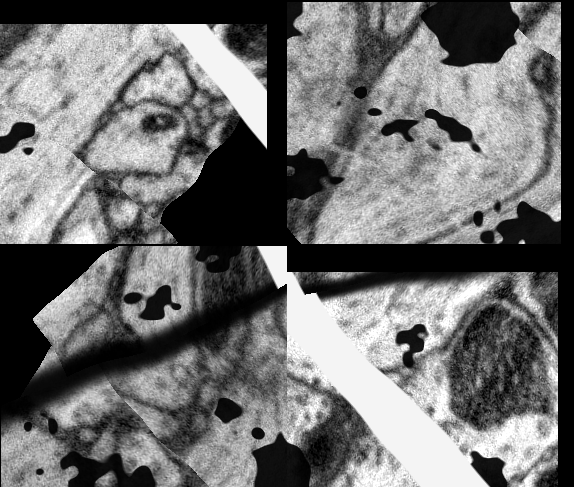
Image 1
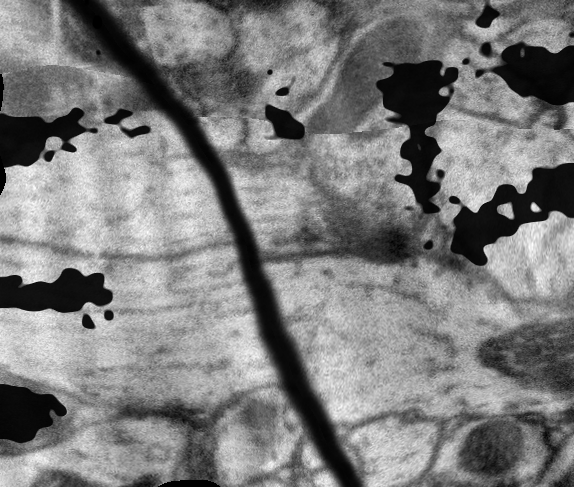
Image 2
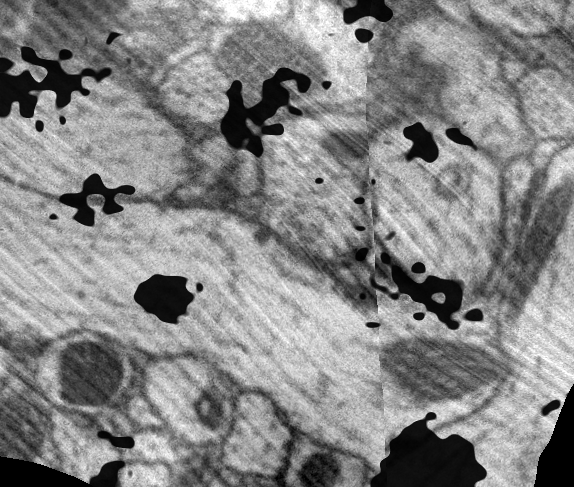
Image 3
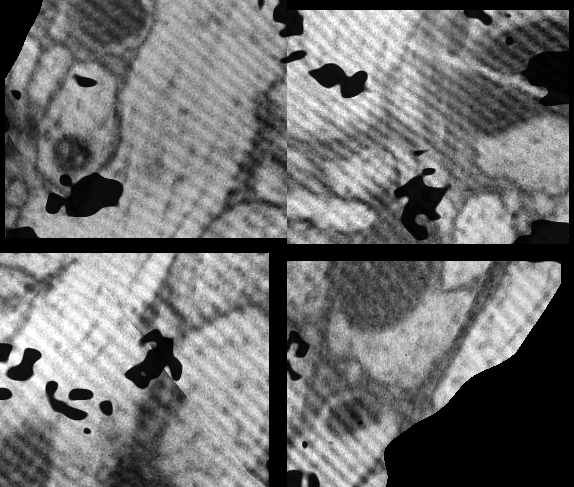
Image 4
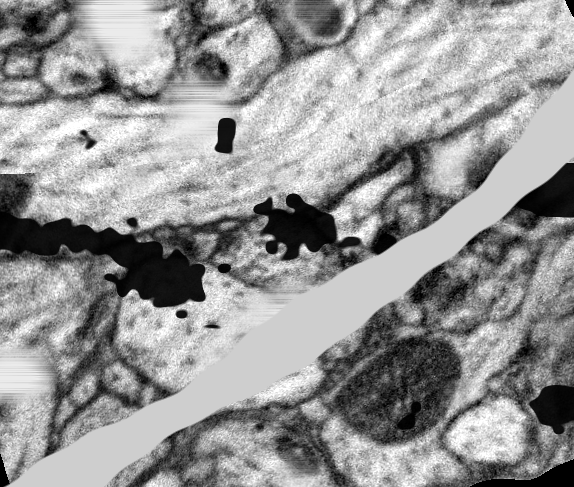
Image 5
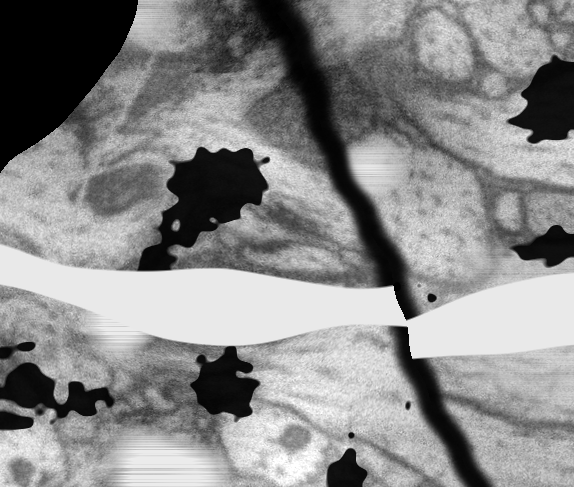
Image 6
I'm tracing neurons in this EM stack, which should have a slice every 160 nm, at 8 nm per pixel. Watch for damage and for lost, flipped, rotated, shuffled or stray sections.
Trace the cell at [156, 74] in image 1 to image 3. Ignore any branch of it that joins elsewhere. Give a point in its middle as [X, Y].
[260, 445]

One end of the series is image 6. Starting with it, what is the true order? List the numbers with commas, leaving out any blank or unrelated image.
6, 5, 4, 3, 2, 1

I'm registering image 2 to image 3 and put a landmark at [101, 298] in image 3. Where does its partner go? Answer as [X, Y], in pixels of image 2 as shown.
[251, 332]

